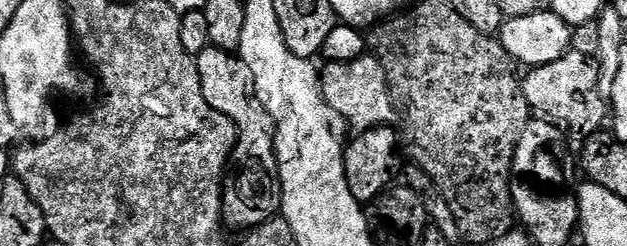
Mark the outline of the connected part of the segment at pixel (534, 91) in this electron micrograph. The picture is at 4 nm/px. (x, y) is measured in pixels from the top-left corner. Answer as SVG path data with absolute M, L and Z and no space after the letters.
M569 50L558 62L537 64L522 80L524 97L529 109L541 117L555 122L565 133L584 132L596 116L596 100L600 91L600 69L591 55L583 56L577 50Z

